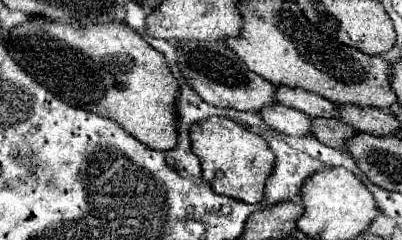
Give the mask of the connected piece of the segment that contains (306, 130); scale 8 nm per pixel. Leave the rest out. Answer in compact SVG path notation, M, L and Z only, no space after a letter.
M272 105L272 107L266 107L260 111L262 119L274 127L276 131L284 133L284 135L310 135L312 131L312 117L302 113L302 111L296 111L296 109L290 109L286 105Z

